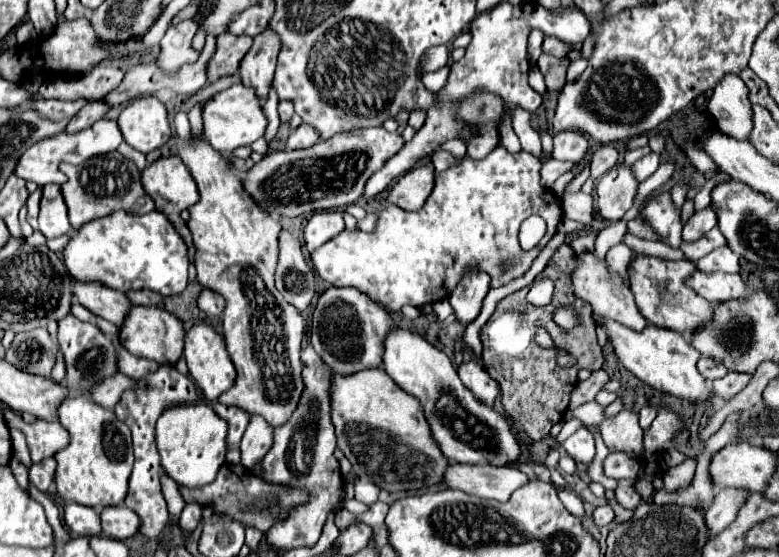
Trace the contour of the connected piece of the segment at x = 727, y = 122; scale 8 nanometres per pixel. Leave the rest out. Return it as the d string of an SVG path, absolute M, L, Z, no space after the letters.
M738 75L724 77L716 85L708 101L708 111L722 133L738 141L748 141L752 131L752 103L748 99L748 87Z

